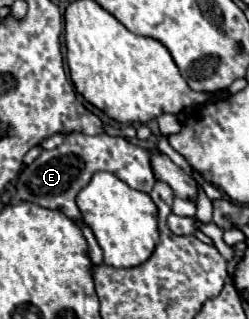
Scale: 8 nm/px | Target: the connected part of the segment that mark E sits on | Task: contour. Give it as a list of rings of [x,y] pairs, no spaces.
[[[71,133],[59,147],[55,147],[53,151],[41,151],[41,155],[21,171],[17,181],[17,195],[21,201],[29,201],[47,209],[57,209],[69,219],[77,221],[81,219],[81,213],[75,205],[75,197],[97,171],[109,171],[125,181],[131,189],[143,193],[149,193],[155,185],[147,149],[133,145],[123,137],[113,137],[107,133],[93,137],[83,133]]]

